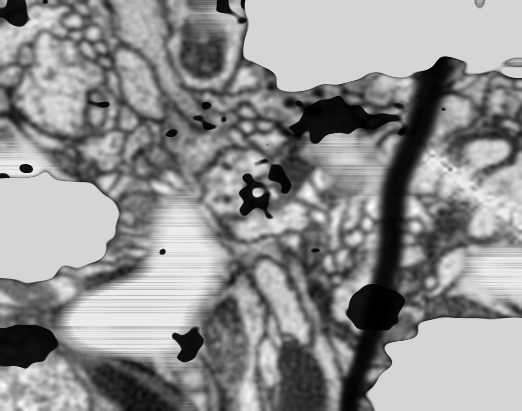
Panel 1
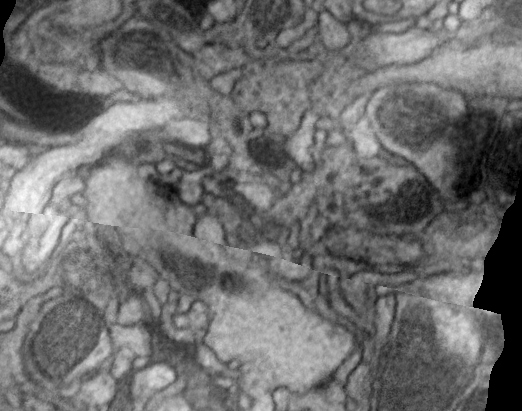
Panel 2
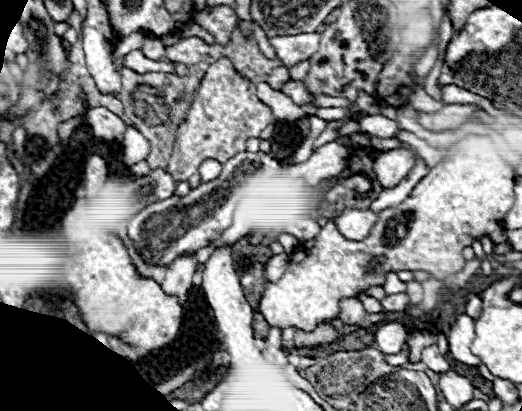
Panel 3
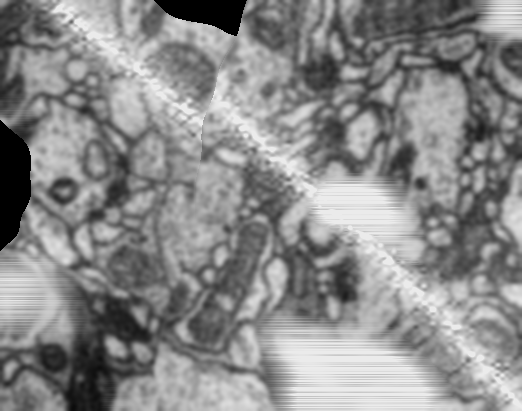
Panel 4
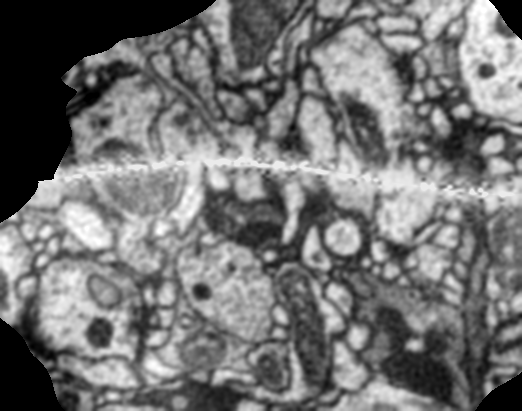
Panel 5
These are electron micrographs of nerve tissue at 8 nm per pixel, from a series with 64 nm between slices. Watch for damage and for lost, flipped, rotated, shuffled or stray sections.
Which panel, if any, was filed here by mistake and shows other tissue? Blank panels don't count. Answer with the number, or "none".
none

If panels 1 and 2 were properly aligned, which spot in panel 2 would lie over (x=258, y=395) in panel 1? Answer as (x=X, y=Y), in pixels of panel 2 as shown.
(x=59, y=63)

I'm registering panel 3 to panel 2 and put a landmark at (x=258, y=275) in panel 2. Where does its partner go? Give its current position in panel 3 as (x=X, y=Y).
(x=391, y=210)

